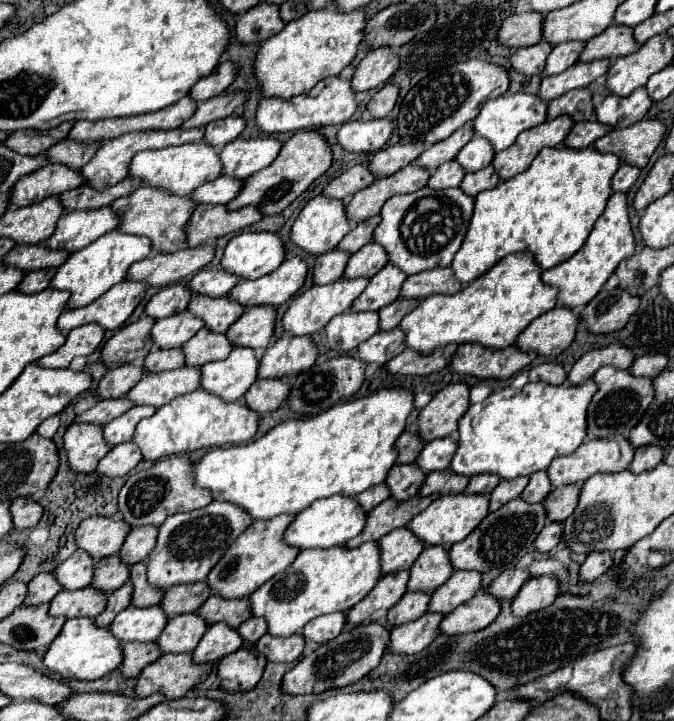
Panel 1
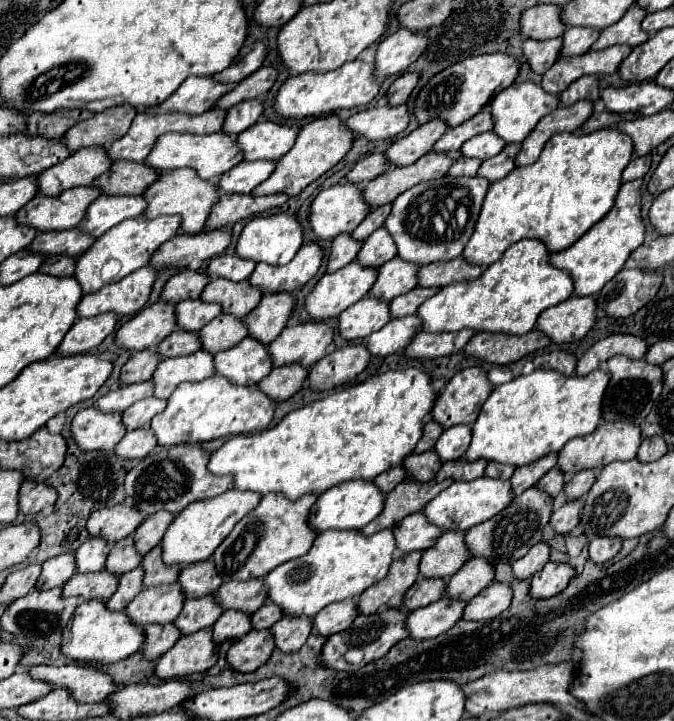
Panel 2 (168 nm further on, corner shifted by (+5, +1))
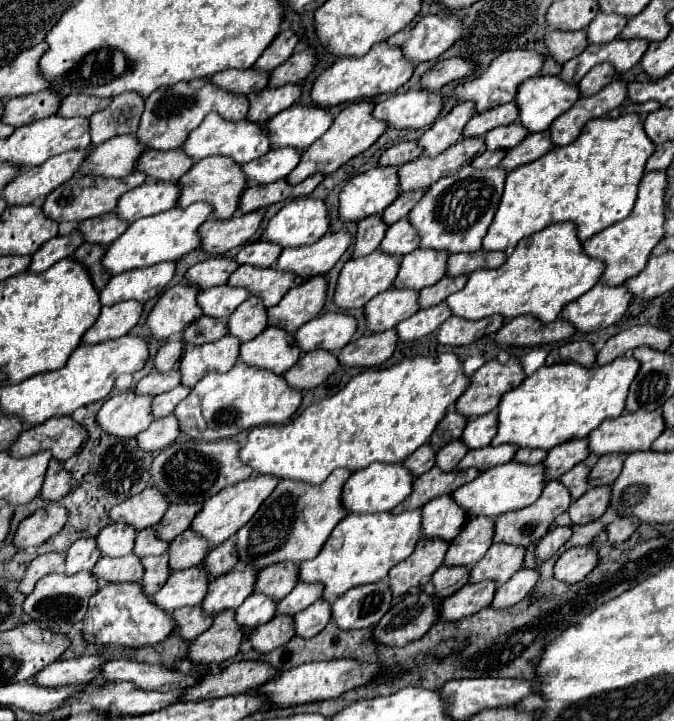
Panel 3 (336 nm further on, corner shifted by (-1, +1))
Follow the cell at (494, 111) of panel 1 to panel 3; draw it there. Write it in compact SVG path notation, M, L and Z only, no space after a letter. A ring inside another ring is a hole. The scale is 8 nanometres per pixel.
M536 75L536 77L530 77L530 79L526 79L518 87L518 95L516 95L516 103L518 103L518 109L520 109L518 121L530 133L546 131L552 125L552 121L556 117L560 117L562 113L566 113L578 99L580 99L578 87L576 85L568 85L560 77L554 77L554 75Z

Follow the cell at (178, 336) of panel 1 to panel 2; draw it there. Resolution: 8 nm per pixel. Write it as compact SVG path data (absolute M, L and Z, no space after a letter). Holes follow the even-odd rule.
M200 299L192 301L180 301L176 303L176 325L182 329L182 331L200 331L208 321L212 321L216 315L220 315L220 307L214 305L214 303L204 303Z

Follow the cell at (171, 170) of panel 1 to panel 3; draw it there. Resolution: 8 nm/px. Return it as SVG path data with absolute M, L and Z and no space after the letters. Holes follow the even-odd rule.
M212 113L212 115L208 115L208 119L204 119L204 123L198 129L194 129L190 133L190 137L184 143L184 151L194 161L210 157L210 155L226 155L226 157L232 157L236 163L244 165L244 163L254 161L254 159L262 157L264 153L268 153L270 139L260 123L252 123L248 119L240 119L240 121L232 123L228 119L220 119L220 115Z

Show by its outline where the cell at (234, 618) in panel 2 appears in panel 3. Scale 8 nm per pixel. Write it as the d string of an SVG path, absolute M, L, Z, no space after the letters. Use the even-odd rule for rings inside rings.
M252 593L236 609L236 621L238 621L238 625L242 625L246 629L254 629L258 625L268 623L274 617L274 613L276 613L276 603L278 601L274 601L272 597L268 597L264 593Z

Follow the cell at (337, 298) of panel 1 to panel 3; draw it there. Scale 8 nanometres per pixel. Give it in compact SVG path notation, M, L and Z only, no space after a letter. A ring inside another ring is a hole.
M380 249L348 261L338 279L334 303L340 309L364 307L372 297L392 287L400 263L402 255L390 255Z

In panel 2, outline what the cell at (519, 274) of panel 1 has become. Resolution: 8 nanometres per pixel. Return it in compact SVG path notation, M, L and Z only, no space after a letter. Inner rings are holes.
M522 239L476 281L442 287L434 297L418 307L416 315L422 319L422 331L426 333L456 333L472 329L478 333L524 335L534 329L534 323L544 309L566 301L572 291L574 285L570 275L550 265L550 255L544 243L538 239Z

